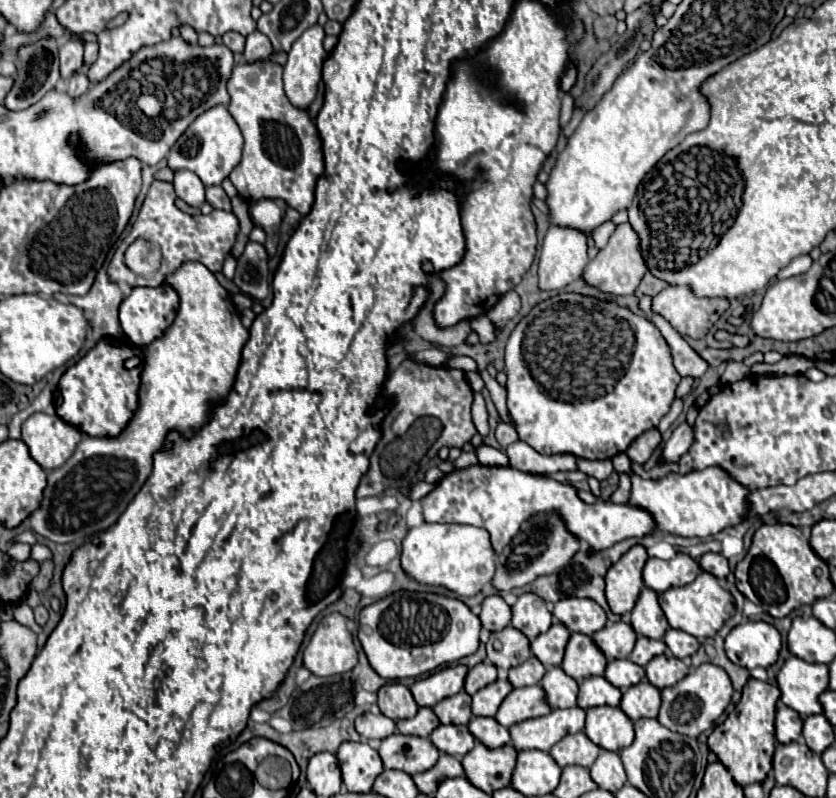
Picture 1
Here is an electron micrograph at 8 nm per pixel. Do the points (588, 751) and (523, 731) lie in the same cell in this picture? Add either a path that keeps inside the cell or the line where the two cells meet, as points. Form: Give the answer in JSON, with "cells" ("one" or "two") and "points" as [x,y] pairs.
{"cells":"two","points":[[549,752],[554,747],[554,744],[560,742],[560,740],[562,740],[564,736],[583,731]]}

